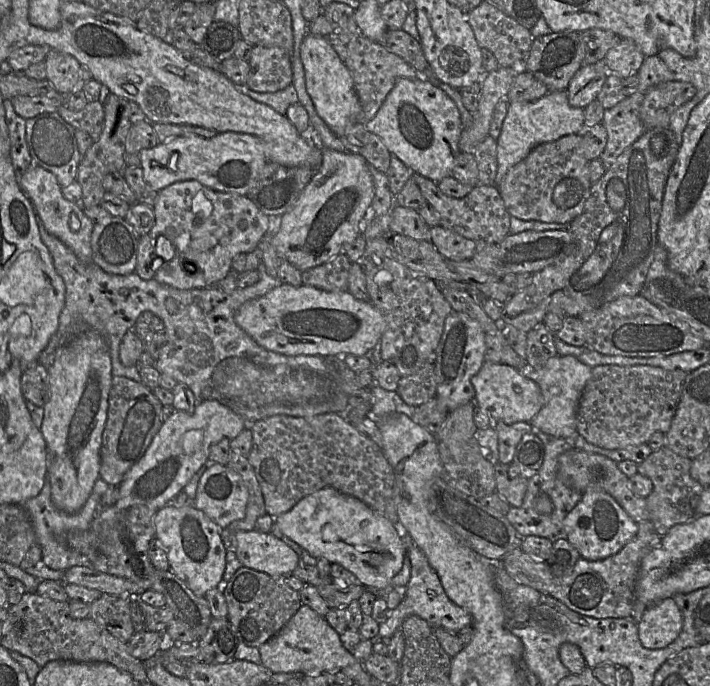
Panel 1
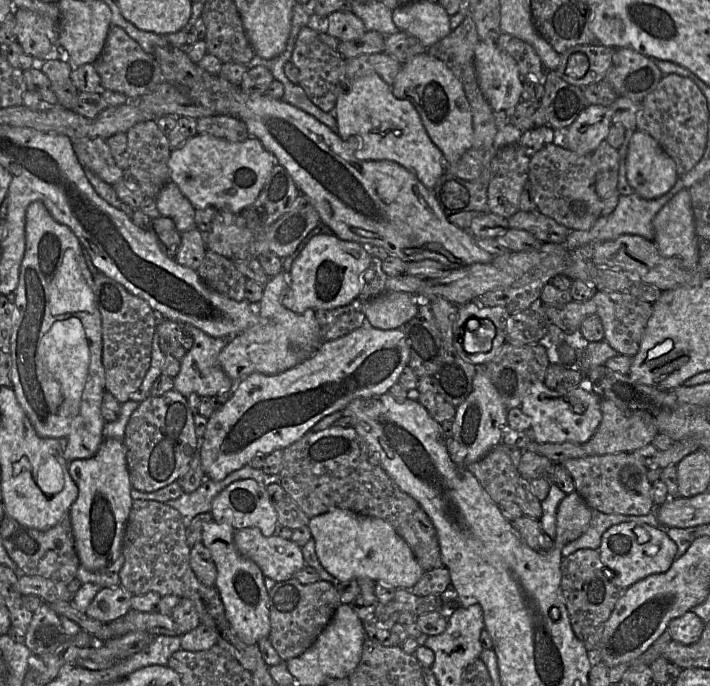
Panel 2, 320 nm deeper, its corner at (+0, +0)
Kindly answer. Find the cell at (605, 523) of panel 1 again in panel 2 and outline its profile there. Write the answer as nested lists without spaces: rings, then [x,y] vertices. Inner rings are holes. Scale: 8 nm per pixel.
[[[624,522],[604,532],[598,552],[605,566],[605,576],[617,589],[624,591],[647,576],[666,572],[676,559],[677,545],[664,528]]]

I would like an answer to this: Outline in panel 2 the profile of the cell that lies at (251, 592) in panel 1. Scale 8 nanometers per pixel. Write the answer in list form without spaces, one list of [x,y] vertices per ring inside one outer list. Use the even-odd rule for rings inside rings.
[[[295,577],[276,582],[268,590],[271,630],[268,636],[283,661],[302,655],[332,620],[342,603],[337,589],[324,580],[303,584]]]

